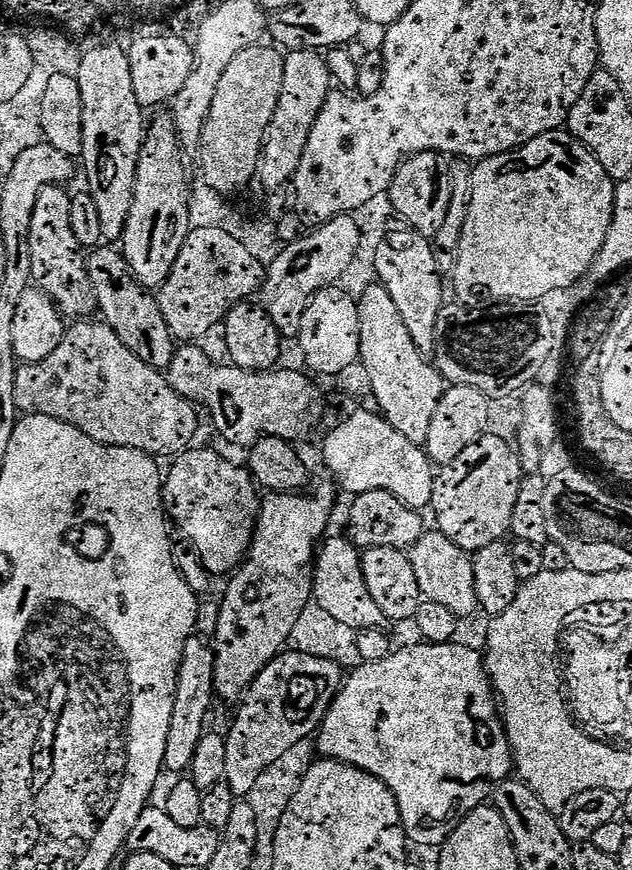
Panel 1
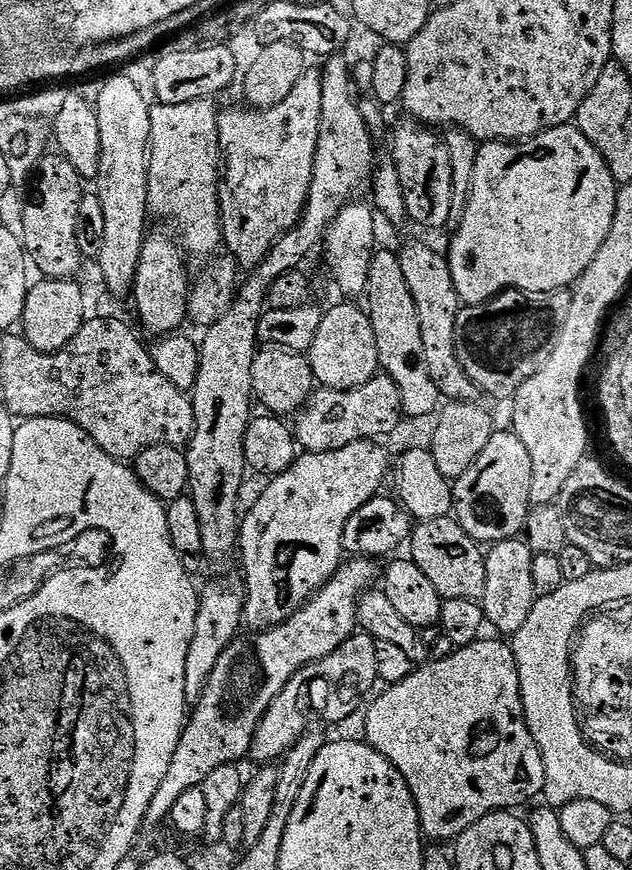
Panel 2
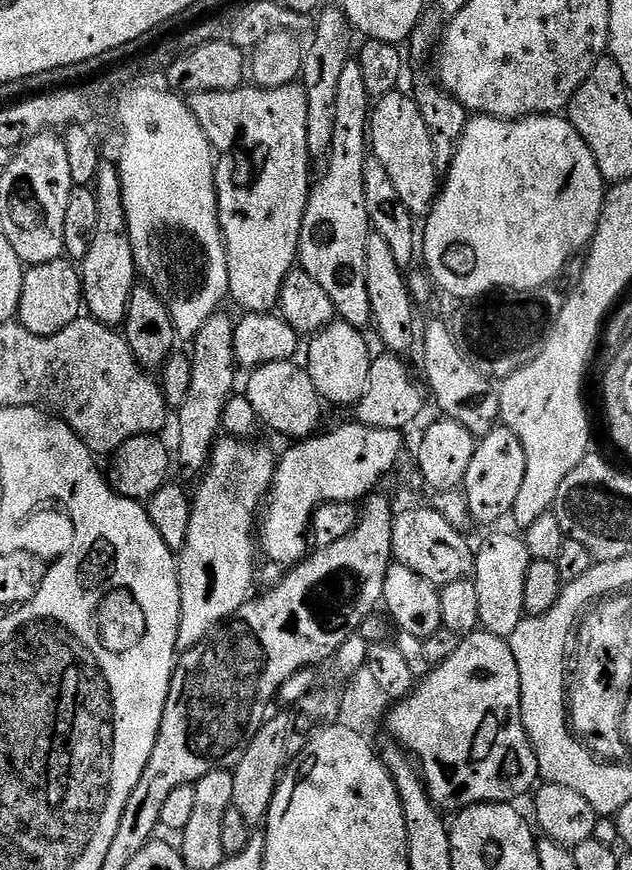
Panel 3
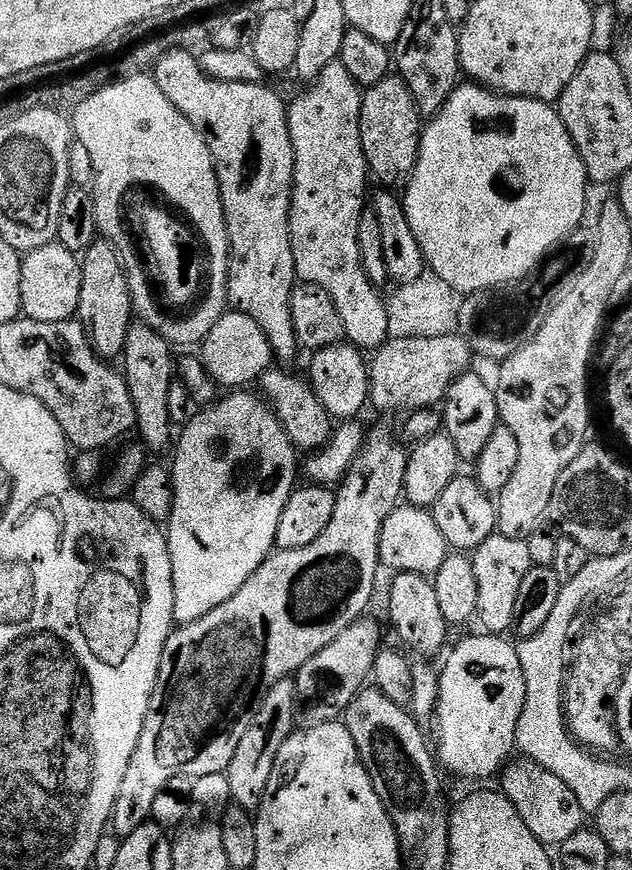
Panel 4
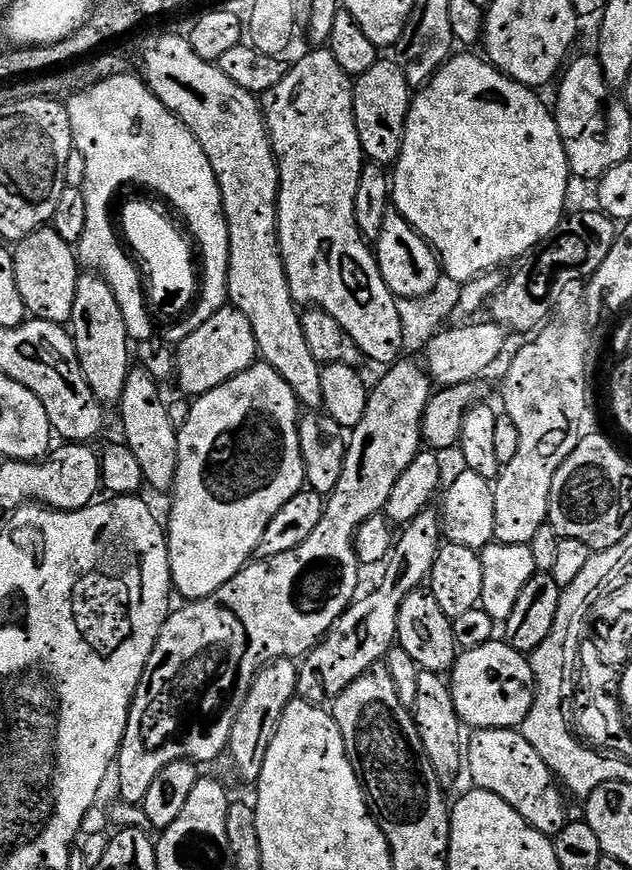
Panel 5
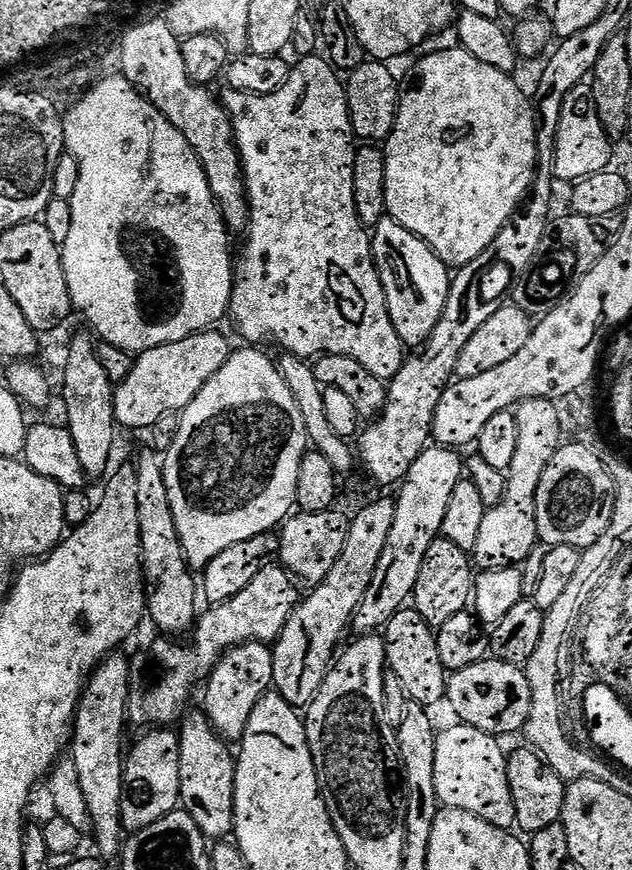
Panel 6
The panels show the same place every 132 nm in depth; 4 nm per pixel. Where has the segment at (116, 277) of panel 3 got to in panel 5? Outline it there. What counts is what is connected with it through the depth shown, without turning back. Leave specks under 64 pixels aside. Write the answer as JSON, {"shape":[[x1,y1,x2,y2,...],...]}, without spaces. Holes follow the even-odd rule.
{"shape":[[91,270,81,274,76,283,70,331,90,390,94,390,101,404,119,405,130,371,130,337,126,330,126,318,122,318,122,306,118,306,118,298,114,298,114,290,110,290,106,281]]}

